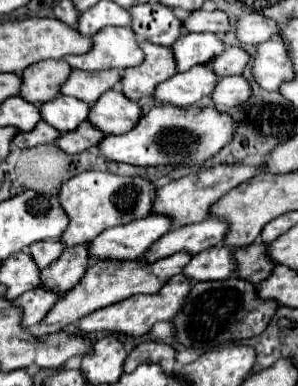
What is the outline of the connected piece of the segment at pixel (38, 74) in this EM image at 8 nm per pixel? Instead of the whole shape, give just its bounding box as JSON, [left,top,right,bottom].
[21,61,71,105]

